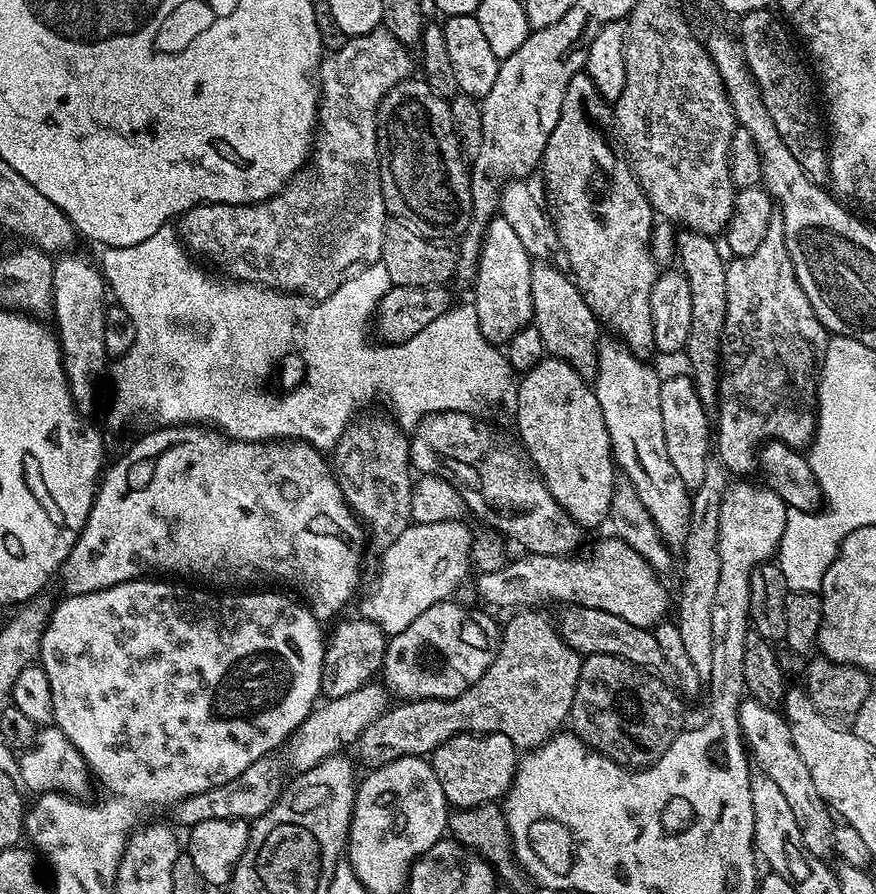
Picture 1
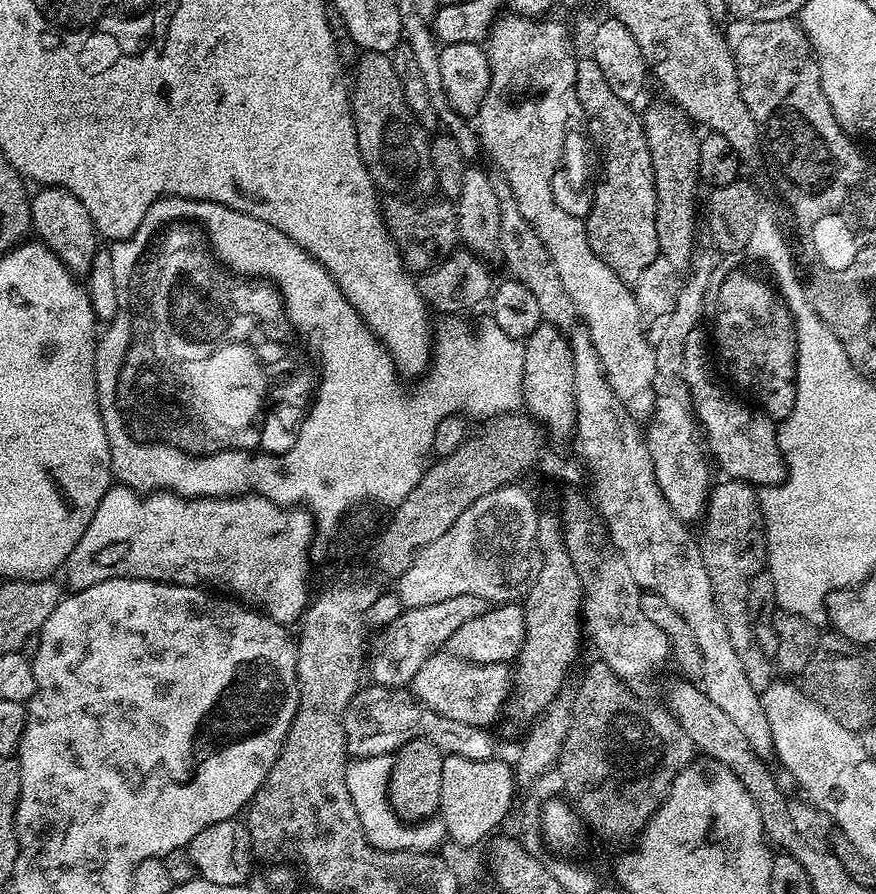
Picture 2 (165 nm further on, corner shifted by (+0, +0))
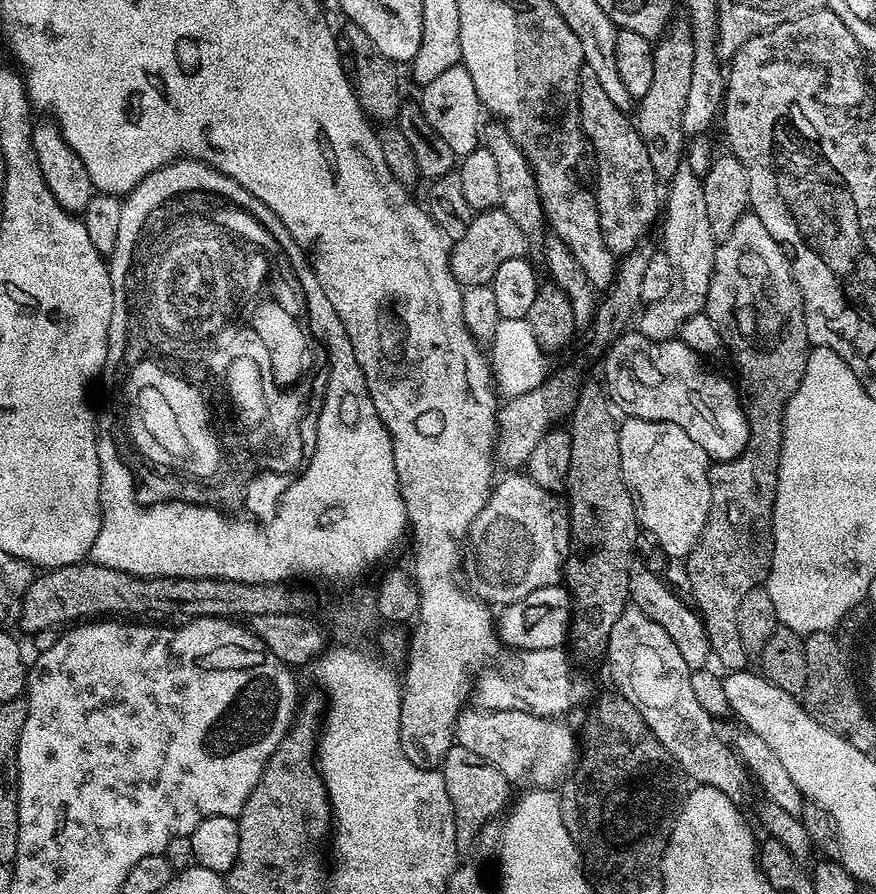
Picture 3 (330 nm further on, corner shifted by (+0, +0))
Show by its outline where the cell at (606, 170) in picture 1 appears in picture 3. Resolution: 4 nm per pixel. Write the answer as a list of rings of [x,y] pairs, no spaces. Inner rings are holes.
[[[586,66],[580,69],[580,130],[581,133],[586,137],[587,143],[590,148],[596,151],[596,188],[594,187],[594,195],[596,197],[596,209],[598,210],[598,218],[600,219],[600,229],[604,235],[604,241],[606,246],[610,249],[613,254],[627,254],[633,251],[641,242],[640,239],[648,232],[648,227],[652,223],[657,223],[658,214],[656,218],[656,211],[661,211],[662,208],[662,192],[660,192],[656,187],[658,187],[658,181],[656,175],[654,174],[654,166],[650,166],[650,154],[646,154],[646,146],[642,142],[639,131],[630,119],[629,113],[623,108],[614,106],[614,102],[610,102],[610,97],[606,95],[606,90],[602,90],[601,83],[598,82],[598,74],[594,74],[594,70],[590,70]]]

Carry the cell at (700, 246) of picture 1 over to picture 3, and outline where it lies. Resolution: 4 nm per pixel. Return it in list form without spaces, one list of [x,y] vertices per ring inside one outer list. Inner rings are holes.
[[[684,18],[678,20],[667,29],[658,46],[652,49],[654,82],[650,82],[650,90],[646,90],[646,94],[639,97],[636,116],[634,112],[634,123],[646,146],[646,154],[650,154],[650,166],[654,166],[654,174],[660,182],[670,182],[686,156],[682,114],[686,110],[686,94],[690,94],[690,78],[694,70],[694,42],[689,21]]]

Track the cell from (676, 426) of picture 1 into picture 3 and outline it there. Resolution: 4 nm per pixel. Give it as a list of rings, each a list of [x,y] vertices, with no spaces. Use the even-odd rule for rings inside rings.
[[[630,416],[621,419],[618,427],[620,469],[624,483],[628,485],[633,497],[638,499],[641,523],[644,522],[645,528],[666,555],[687,558],[700,538],[712,510],[712,488],[708,477],[710,458],[706,450],[702,450],[702,446],[698,446],[698,442],[694,442],[694,438],[690,438],[682,426],[674,426],[674,422]]]

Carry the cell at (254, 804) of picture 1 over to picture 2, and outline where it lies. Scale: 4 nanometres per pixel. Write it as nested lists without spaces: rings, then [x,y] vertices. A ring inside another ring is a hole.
[[[363,685],[351,699],[344,715],[344,730],[349,757],[378,757],[393,755],[412,740],[429,740],[445,756],[490,760],[497,755],[496,740],[487,727],[456,722],[435,713],[417,702],[409,689]]]

